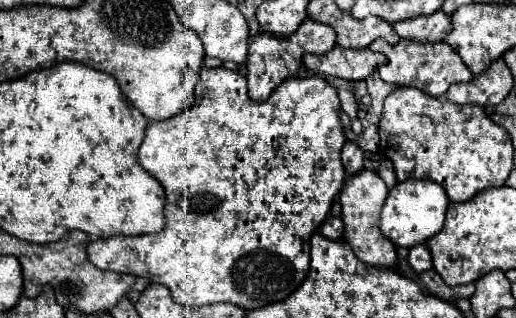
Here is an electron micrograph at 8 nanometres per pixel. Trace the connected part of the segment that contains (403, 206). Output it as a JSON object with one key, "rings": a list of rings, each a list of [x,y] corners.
{"rings":[[[409,179],[403,183],[397,183],[381,209],[381,231],[387,235],[395,245],[399,247],[415,247],[419,243],[425,243],[429,237],[437,235],[445,221],[449,199],[447,193],[439,183],[433,183],[429,179]]]}

